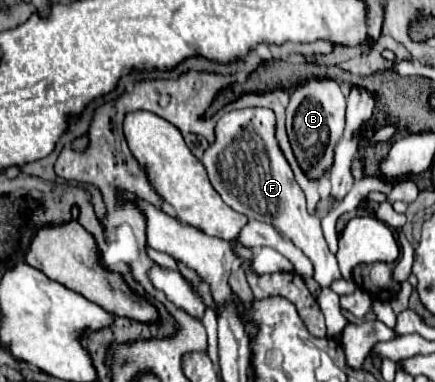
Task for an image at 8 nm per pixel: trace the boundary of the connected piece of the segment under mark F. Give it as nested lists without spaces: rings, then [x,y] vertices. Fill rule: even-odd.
[[[252,107],[222,115],[216,125],[216,141],[206,149],[202,163],[208,171],[212,187],[228,207],[246,215],[248,219],[274,225],[310,259],[314,265],[314,279],[322,289],[330,287],[336,279],[342,279],[336,255],[330,253],[324,241],[320,219],[306,211],[304,193],[294,181],[290,165],[278,149],[274,137],[274,113],[270,109]]]

